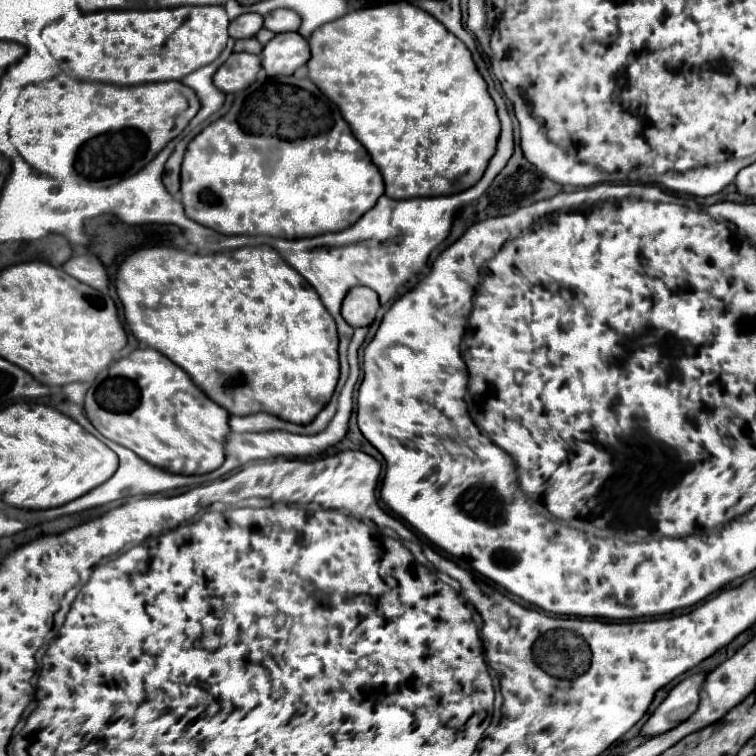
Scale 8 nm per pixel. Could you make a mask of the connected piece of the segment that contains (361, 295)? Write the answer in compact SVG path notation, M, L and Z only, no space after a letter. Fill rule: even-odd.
M357 286L347 292L341 304L341 316L345 322L353 328L357 326L369 326L375 320L375 314L379 310L379 298L373 290Z

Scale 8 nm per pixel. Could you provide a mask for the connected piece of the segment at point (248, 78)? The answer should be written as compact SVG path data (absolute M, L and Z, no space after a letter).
M233 52L223 66L219 66L217 74L213 76L215 86L229 94L241 92L255 82L257 72L261 70L261 58L247 52Z

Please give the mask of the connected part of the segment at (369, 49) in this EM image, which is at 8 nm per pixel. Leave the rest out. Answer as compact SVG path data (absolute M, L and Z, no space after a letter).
M391 2L391 4L385 4L385 6L353 10L353 12L345 14L343 18L339 18L335 22L319 26L311 34L309 46L311 46L311 58L307 62L309 80L313 80L317 84L317 88L321 88L321 92L325 92L325 96L329 96L341 108L343 118L349 122L353 134L357 136L357 140L361 140L361 144L365 144L365 148L371 154L371 160L381 170L381 176L385 180L385 194L389 198L451 196L453 192L455 194L463 192L463 190L471 188L473 184L477 184L481 180L481 176L485 174L485 170L489 166L489 158L495 154L499 134L501 134L497 108L493 104L493 98L487 92L485 80L477 72L477 66L471 58L471 52L465 48L465 44L459 38L455 38L451 32L447 32L445 26L441 26L431 14L427 14L425 10L421 10L421 8L417 8L409 2Z

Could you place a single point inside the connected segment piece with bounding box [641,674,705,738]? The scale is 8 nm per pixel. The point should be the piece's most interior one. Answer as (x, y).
(683, 699)

